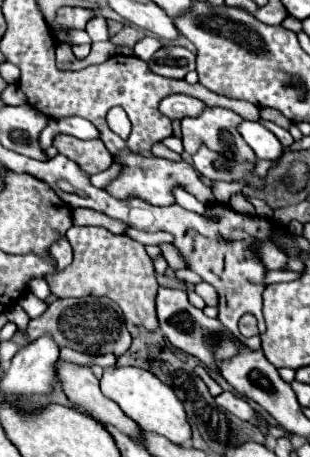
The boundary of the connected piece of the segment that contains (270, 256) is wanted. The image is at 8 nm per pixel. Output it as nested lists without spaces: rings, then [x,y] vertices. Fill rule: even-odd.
[[[257,241],[254,244],[258,258],[268,270],[286,270],[288,256],[272,241]]]

